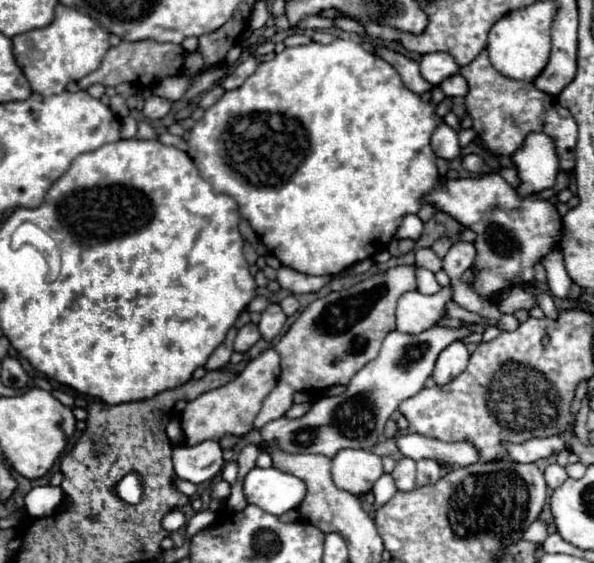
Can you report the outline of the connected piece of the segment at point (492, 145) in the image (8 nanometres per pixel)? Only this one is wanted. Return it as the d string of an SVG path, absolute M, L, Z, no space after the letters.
M481 52L469 66L463 66L459 74L467 80L469 92L465 96L467 114L473 120L477 138L483 140L483 150L493 156L511 156L523 144L531 132L543 132L555 142L559 170L571 172L575 168L575 140L577 124L569 110L565 110L555 96L537 90L531 82L517 82L501 76L489 62L487 52Z

